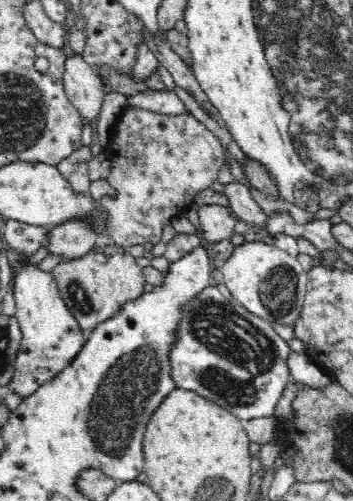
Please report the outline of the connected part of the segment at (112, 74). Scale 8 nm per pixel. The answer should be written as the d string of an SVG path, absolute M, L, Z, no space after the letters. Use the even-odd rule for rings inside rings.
M99 65L96 69L105 81L106 88L128 97L141 92L165 90L165 84L162 83L162 77L157 70L151 72L147 79L141 79L134 75L131 69L119 71L108 65Z

